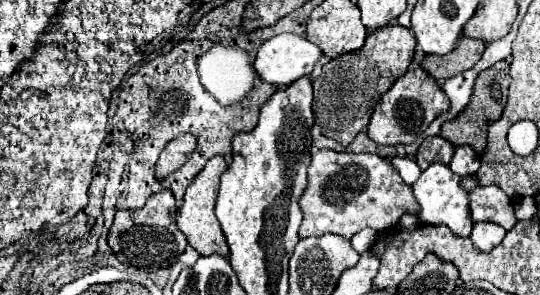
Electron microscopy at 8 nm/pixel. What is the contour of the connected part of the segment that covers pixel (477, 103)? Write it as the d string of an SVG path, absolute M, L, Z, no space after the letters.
M498 61L498 63L494 63L492 67L488 67L486 71L482 71L478 75L468 107L464 107L464 111L456 119L446 121L442 125L440 135L446 141L450 141L454 145L470 145L478 155L484 151L484 147L486 147L486 129L492 121L500 119L500 115L504 111L504 105L506 105L506 99L508 99L508 85L510 85L508 69L510 69L510 65L506 61Z

